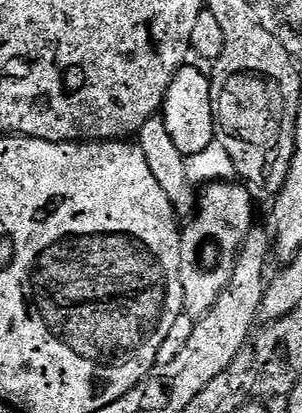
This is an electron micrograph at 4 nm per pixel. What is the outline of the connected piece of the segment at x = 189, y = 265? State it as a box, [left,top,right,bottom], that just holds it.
[181,180,255,318]

